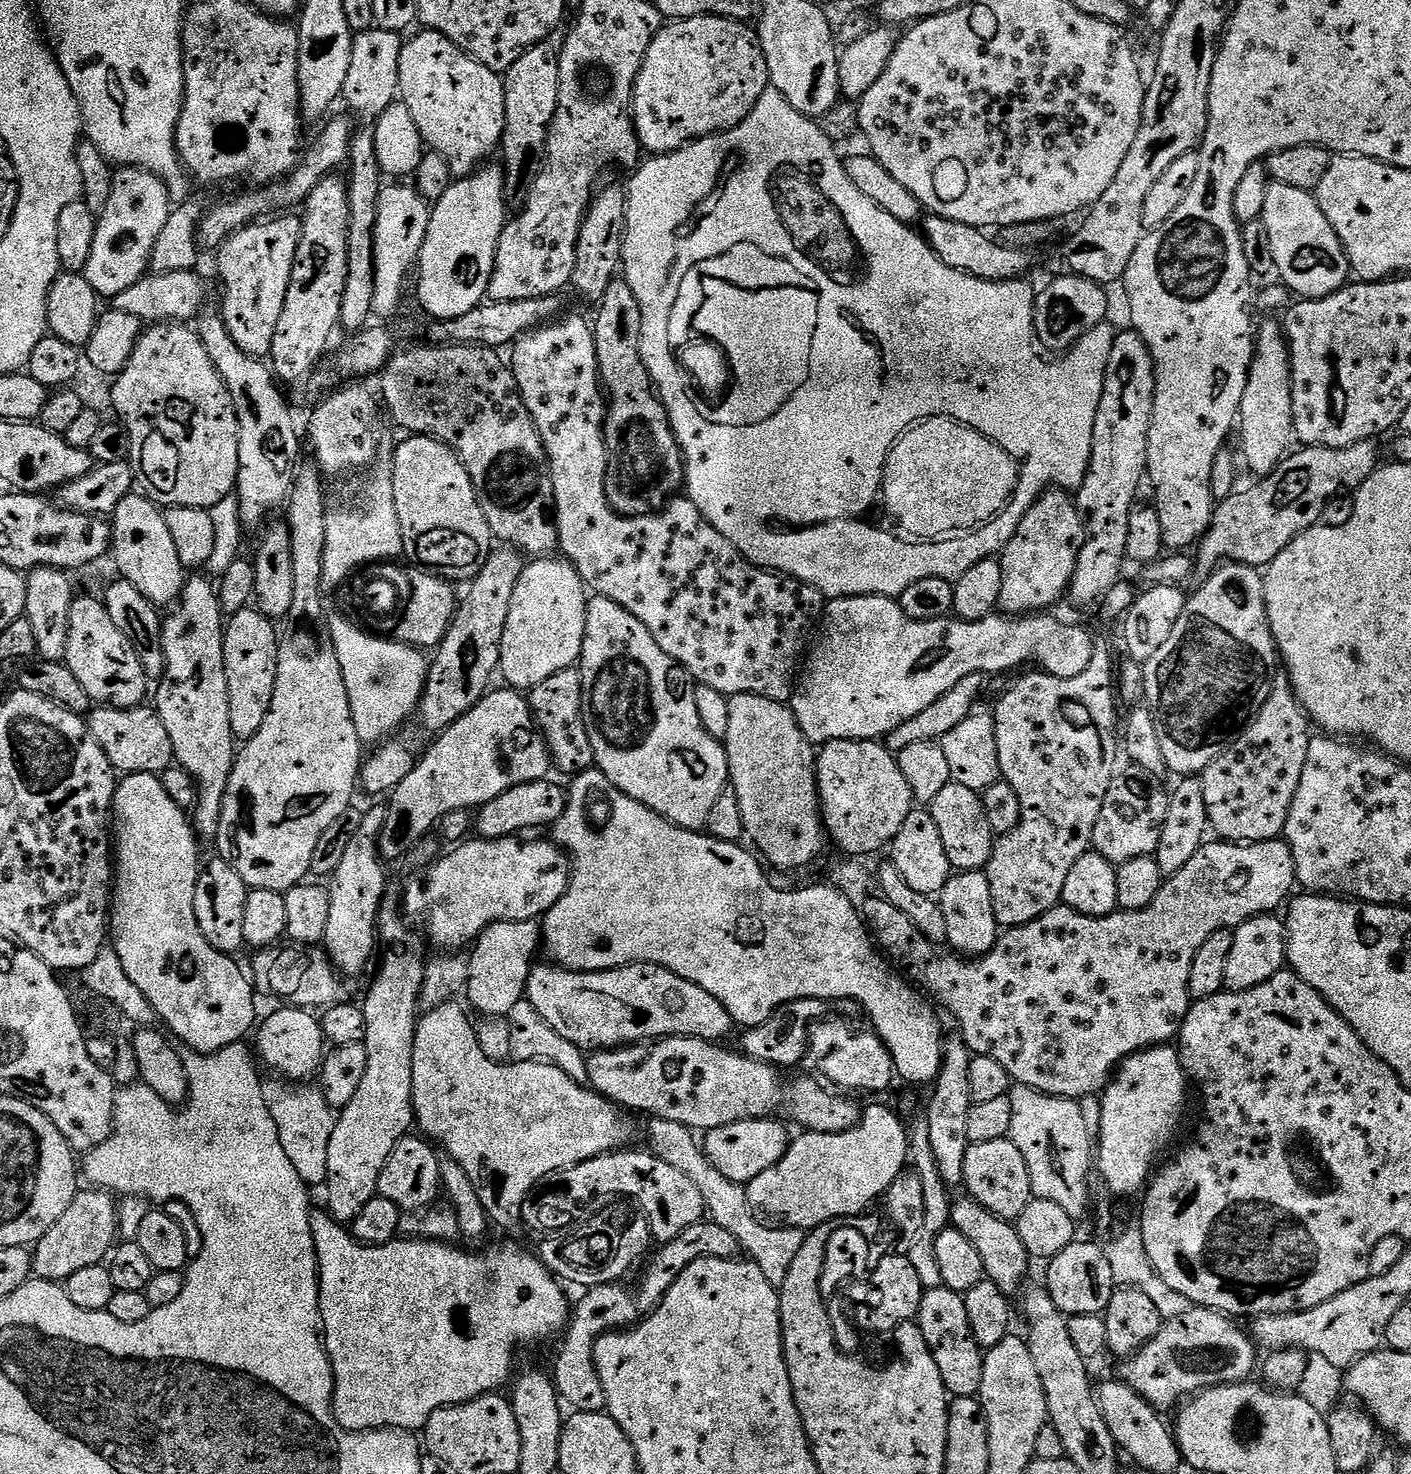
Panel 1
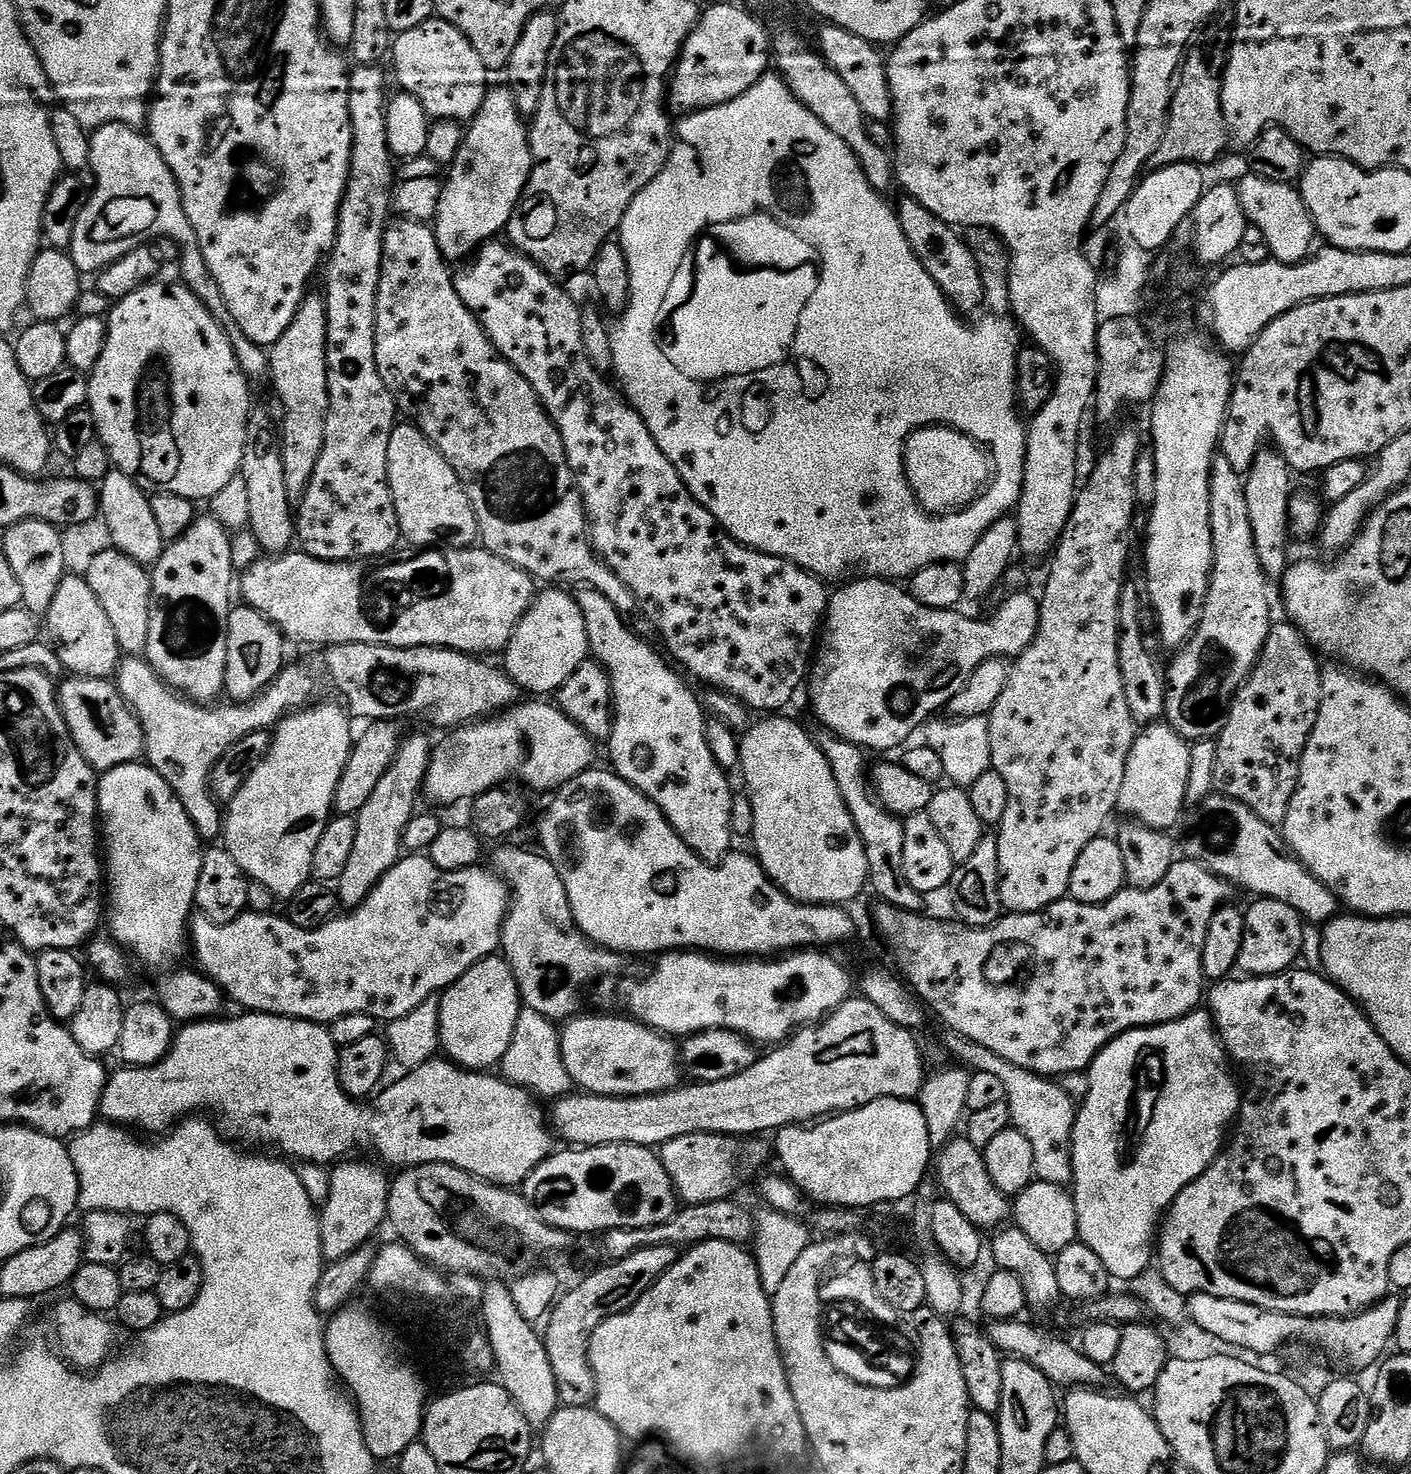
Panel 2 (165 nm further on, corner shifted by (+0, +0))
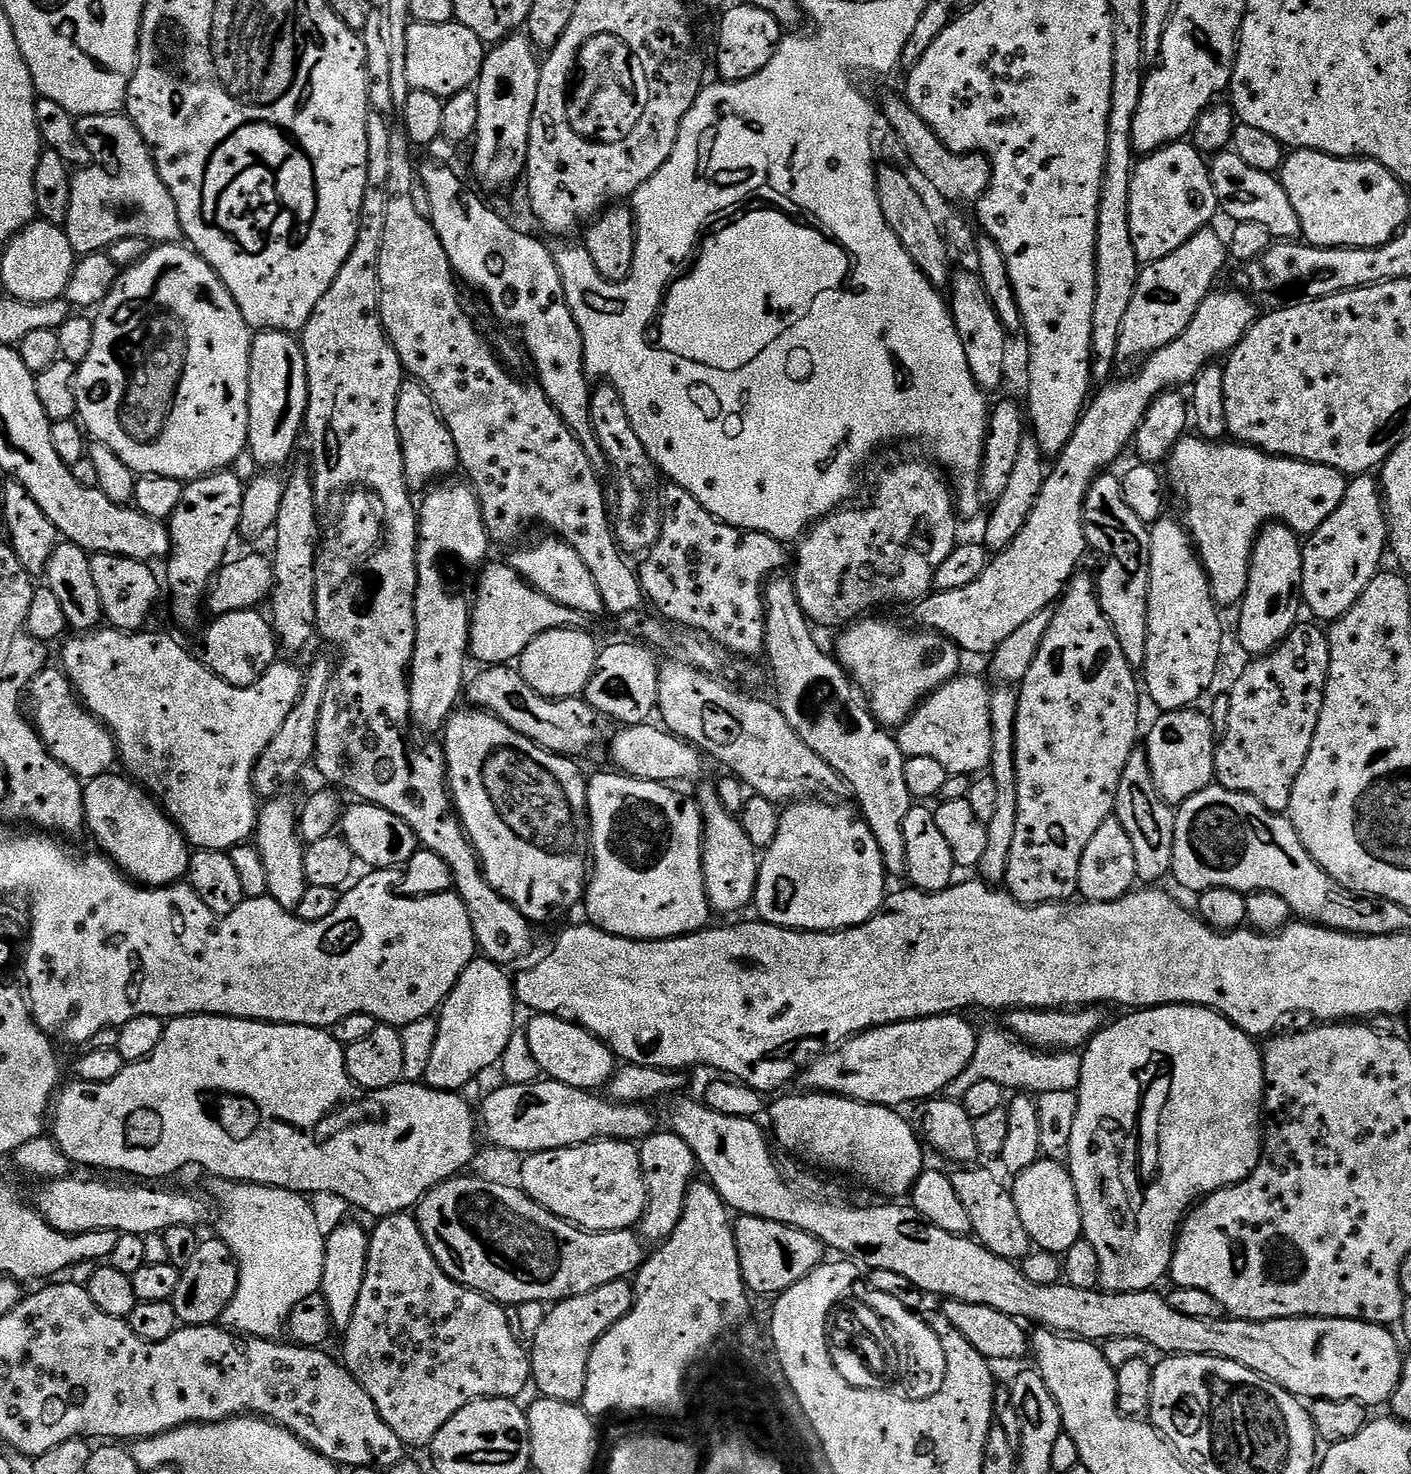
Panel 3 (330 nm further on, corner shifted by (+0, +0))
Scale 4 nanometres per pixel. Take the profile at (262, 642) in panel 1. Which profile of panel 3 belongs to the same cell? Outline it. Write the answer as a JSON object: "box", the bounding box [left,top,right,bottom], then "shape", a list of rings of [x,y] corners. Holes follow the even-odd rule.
{"box":[204,610,278,688],"shape":[[[249,610],[217,616],[204,632],[204,665],[218,678],[239,688],[249,688],[258,682],[264,671],[278,660],[276,633],[272,631],[269,621],[265,617],[263,620],[258,613],[259,611]]]}

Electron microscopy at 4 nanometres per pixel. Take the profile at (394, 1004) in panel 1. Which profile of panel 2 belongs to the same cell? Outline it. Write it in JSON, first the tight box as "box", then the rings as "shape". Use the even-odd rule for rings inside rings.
{"box":[318,1158,390,1262],"shape":[[[348,1158],[343,1162],[337,1163],[335,1167],[331,1169],[330,1172],[330,1198],[322,1207],[319,1209],[318,1215],[320,1218],[320,1237],[322,1238],[322,1254],[324,1255],[325,1261],[333,1262],[336,1260],[341,1260],[346,1258],[346,1254],[354,1254],[354,1250],[358,1250],[364,1244],[369,1243],[373,1238],[372,1235],[379,1230],[380,1227],[385,1227],[386,1221],[388,1219],[388,1189],[390,1187],[390,1176],[387,1176],[383,1172],[385,1169],[381,1167],[379,1163],[367,1164],[364,1160],[356,1160],[357,1158]]]}

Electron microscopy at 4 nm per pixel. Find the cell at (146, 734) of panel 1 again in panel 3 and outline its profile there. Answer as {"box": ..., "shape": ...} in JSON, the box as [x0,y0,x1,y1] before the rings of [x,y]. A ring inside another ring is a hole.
{"box":[30,667,118,782],"shape":[[[52,667],[42,669],[30,685],[30,697],[36,707],[36,731],[48,747],[48,753],[62,762],[62,766],[66,766],[66,770],[74,773],[81,782],[109,775],[113,771],[112,763],[115,765],[118,760],[116,739],[112,737],[112,731],[80,703],[63,667]]]}

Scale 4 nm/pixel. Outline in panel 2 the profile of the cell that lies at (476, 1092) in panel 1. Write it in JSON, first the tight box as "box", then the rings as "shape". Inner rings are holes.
{"box":[100,1011,554,1186],"shape":[[[249,1011],[247,1014],[240,1015],[244,1016],[236,1016],[233,1020],[209,1018],[185,1023],[183,1027],[181,1027],[184,1029],[182,1029],[181,1032],[179,1029],[179,1031],[175,1033],[172,1047],[169,1048],[163,1060],[159,1060],[157,1064],[151,1064],[149,1068],[124,1066],[121,1067],[121,1072],[113,1071],[108,1077],[107,1086],[104,1088],[104,1096],[100,1099],[100,1116],[103,1117],[107,1123],[117,1125],[125,1130],[137,1130],[136,1128],[141,1128],[144,1132],[160,1132],[156,1134],[164,1134],[167,1133],[177,1121],[187,1117],[189,1114],[213,1112],[213,1114],[208,1114],[214,1117],[215,1123],[219,1125],[223,1135],[227,1137],[229,1141],[239,1142],[241,1145],[244,1145],[256,1144],[261,1140],[262,1143],[269,1144],[270,1147],[277,1148],[280,1152],[285,1152],[285,1154],[280,1153],[285,1157],[293,1156],[293,1158],[288,1158],[296,1162],[332,1166],[337,1162],[343,1161],[345,1158],[351,1157],[353,1153],[355,1153],[352,1151],[355,1150],[357,1144],[358,1147],[365,1148],[368,1152],[377,1152],[377,1154],[381,1156],[379,1159],[383,1161],[385,1165],[393,1164],[396,1170],[416,1168],[420,1164],[452,1164],[454,1167],[461,1168],[462,1171],[470,1173],[471,1176],[478,1177],[479,1180],[487,1180],[489,1184],[495,1184],[497,1186],[523,1185],[526,1177],[530,1175],[543,1160],[553,1155],[554,1147],[552,1148],[552,1140],[554,1141],[554,1136],[550,1131],[549,1125],[546,1123],[545,1109],[543,1112],[543,1110],[536,1105],[536,1103],[538,1103],[537,1097],[524,1088],[508,1083],[507,1080],[501,1078],[499,1075],[485,1074],[480,1070],[461,1068],[459,1064],[454,1064],[447,1058],[435,1058],[426,1061],[424,1065],[418,1066],[407,1074],[401,1075],[402,1078],[397,1084],[390,1085],[391,1083],[389,1083],[371,1102],[357,1102],[353,1100],[352,1097],[347,1096],[342,1090],[340,1079],[338,1078],[338,1066],[336,1065],[338,1049],[330,1038],[330,1034],[325,1025],[315,1024],[312,1020],[295,1020],[289,1016],[271,1016],[269,1012]]]}

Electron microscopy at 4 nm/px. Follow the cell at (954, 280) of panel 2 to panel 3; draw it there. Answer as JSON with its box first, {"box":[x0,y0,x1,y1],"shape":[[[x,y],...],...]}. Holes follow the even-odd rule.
{"box":[950,271,1009,394],"shape":[[[953,271],[950,276],[951,292],[952,321],[958,330],[958,338],[962,342],[962,350],[970,366],[970,374],[974,374],[974,382],[978,382],[978,386],[984,389],[985,393],[992,394],[1004,380],[1004,359],[1008,356],[1009,333],[1005,332],[994,310],[994,302],[990,302],[990,294],[986,294],[986,286],[976,272]]]}

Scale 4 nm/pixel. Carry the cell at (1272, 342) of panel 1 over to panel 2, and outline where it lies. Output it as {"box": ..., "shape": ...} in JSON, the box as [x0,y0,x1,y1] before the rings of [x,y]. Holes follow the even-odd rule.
{"box":[1246,446,1294,578],"shape":[[[1265,446],[1254,458],[1252,468],[1246,474],[1246,507],[1250,510],[1250,526],[1254,530],[1254,546],[1258,550],[1260,565],[1264,575],[1269,578],[1283,577],[1290,567],[1288,560],[1288,503],[1292,501],[1294,473],[1288,467],[1286,458],[1275,447]]]}

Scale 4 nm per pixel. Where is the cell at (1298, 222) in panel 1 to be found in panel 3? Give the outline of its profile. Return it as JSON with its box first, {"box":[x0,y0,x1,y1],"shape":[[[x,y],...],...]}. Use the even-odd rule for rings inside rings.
{"box":[1210,150,1301,242],"shape":[[[1231,150],[1215,153],[1210,160],[1210,171],[1219,211],[1223,215],[1225,212],[1230,218],[1229,221],[1258,222],[1260,225],[1266,226],[1266,230],[1270,230],[1272,237],[1280,242],[1292,242],[1301,235],[1298,214],[1294,214],[1294,205],[1290,203],[1286,190],[1273,173],[1254,170],[1254,166],[1242,162],[1242,158],[1238,158],[1238,154]]]}

